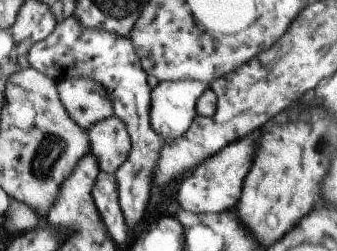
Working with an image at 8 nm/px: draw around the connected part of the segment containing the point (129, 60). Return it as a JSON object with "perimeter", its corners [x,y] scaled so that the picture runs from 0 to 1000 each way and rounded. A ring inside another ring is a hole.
{"perimeter":[[[223,64],[172,92],[169,112],[122,167],[98,179],[86,211],[89,263],[154,307],[169,331],[199,315],[264,307],[294,323],[338,406],[341,462],[371,482],[392,542],[392,602],[371,653],[344,685],[356,741],[353,801],[392,928],[392,908],[430,869],[436,805],[457,745],[457,685],[481,618],[493,558],[454,510],[448,454],[448,343],[439,287],[404,211],[389,151],[294,116],[255,116]]]}

